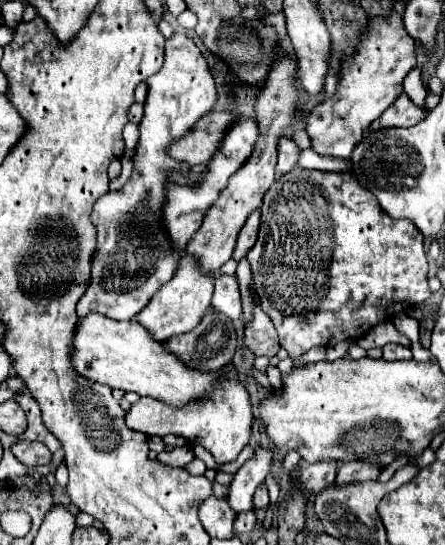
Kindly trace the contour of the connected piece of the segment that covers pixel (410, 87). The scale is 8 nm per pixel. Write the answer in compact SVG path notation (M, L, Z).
M411 69L405 77L405 93L409 95L409 99L413 103L419 103L423 107L423 99L427 97L427 89L425 85L421 83L421 71L419 69Z

